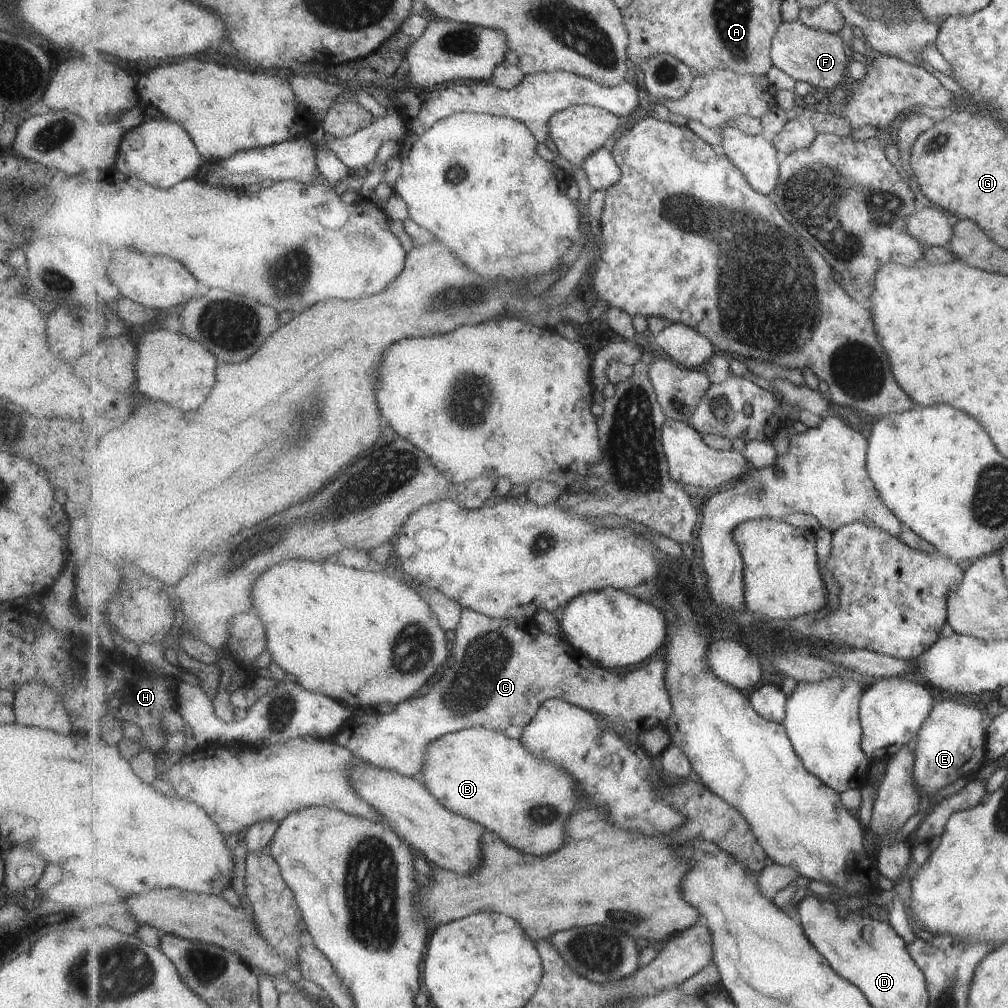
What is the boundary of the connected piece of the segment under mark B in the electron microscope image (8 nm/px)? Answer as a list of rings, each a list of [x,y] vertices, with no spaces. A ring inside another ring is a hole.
[[[485,728],[478,729],[463,729],[449,735],[442,736],[441,739],[435,739],[429,746],[429,751],[426,752],[426,767],[422,768],[418,779],[426,786],[426,789],[451,812],[457,813],[461,816],[467,817],[481,826],[485,827],[487,831],[498,834],[507,844],[511,844],[513,848],[519,848],[519,852],[527,852],[527,854],[545,854],[545,852],[557,852],[561,848],[561,844],[566,842],[566,824],[569,818],[574,814],[575,810],[580,810],[584,807],[587,801],[583,796],[587,796],[582,792],[581,785],[578,781],[561,766],[556,765],[554,761],[539,760],[535,758],[531,752],[525,750],[523,743],[518,740],[513,740],[504,733],[495,732],[494,730],[485,730]]]

